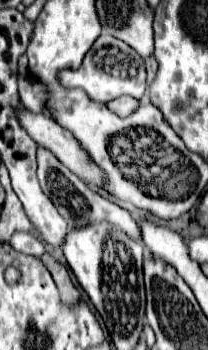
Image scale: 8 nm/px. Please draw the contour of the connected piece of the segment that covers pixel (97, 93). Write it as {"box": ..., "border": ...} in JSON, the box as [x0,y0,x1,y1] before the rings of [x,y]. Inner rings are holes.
{"box":[60,34,146,104],"border":[[[100,34],[98,40],[92,44],[92,48],[86,52],[84,62],[78,70],[64,70],[60,72],[60,84],[66,88],[80,88],[84,90],[92,100],[108,104],[110,100],[128,94],[134,98],[142,98],[146,92],[146,70],[144,60],[122,40]]]}

